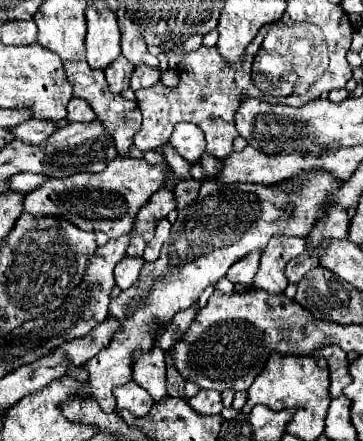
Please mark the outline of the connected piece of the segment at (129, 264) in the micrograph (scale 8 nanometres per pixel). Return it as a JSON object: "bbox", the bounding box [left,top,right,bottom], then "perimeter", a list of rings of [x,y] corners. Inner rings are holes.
{"bbox":[114,257,144,291],"perimeter":[[[124,257],[116,269],[114,269],[114,279],[116,279],[116,285],[124,291],[128,289],[136,279],[138,279],[138,273],[144,265],[144,259],[142,257]]]}

